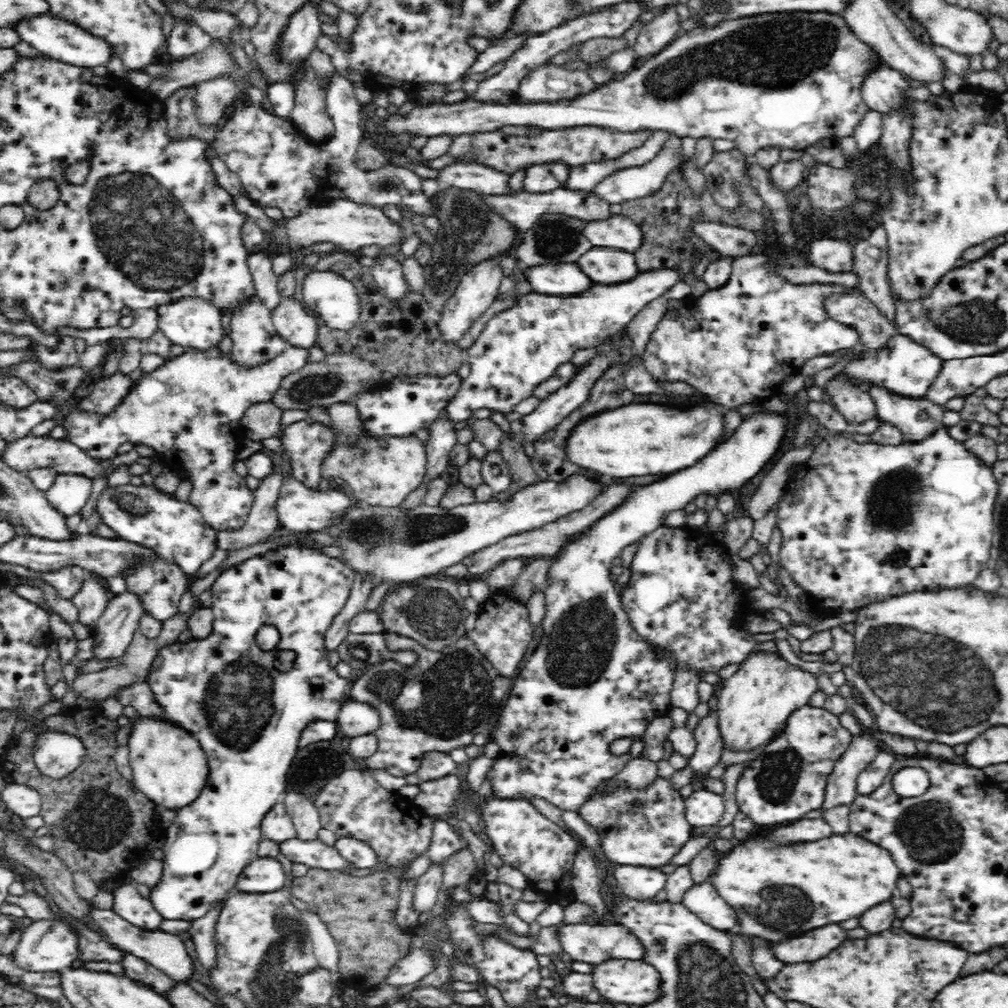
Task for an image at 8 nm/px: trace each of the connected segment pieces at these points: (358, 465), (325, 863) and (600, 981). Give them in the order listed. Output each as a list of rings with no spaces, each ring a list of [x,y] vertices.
[[[334,403],[328,409],[334,419],[330,428],[338,433],[338,444],[321,466],[322,476],[326,480],[333,477],[346,484],[349,493],[358,503],[386,510],[397,507],[406,498],[406,493],[422,484],[422,477],[426,472],[427,452],[425,443],[414,434],[380,438],[380,448],[380,440],[363,436],[354,404]]]
[[[318,837],[303,839],[291,838],[279,844],[280,850],[292,862],[304,863],[308,867],[327,871],[352,874],[358,866],[344,858],[336,845],[328,844]]]
[[[606,958],[602,962],[590,963],[589,973],[593,978],[593,986],[609,1002],[636,1002],[642,1006],[657,994],[659,972],[654,966],[634,958]]]

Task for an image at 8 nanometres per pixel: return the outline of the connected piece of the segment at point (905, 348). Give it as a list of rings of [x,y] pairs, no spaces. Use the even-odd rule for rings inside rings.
[[[895,335],[888,343],[876,351],[863,350],[860,359],[850,361],[844,368],[846,373],[856,377],[856,381],[863,385],[870,379],[874,383],[884,384],[884,387],[910,397],[926,395],[930,385],[936,380],[941,371],[944,359],[932,350],[925,348],[921,343],[905,335]]]

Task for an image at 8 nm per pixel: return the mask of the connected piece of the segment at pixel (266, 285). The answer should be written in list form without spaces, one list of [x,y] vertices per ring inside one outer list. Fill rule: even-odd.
[[[256,250],[249,253],[247,264],[256,293],[273,309],[278,304],[280,294],[277,287],[279,276],[272,271],[272,260],[268,255]]]

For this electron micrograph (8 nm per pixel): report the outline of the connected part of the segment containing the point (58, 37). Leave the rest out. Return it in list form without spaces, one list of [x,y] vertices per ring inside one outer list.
[[[38,12],[30,16],[20,17],[11,24],[11,29],[18,35],[19,40],[28,42],[32,48],[47,55],[50,59],[66,61],[70,64],[94,67],[106,64],[112,50],[102,39],[92,36],[84,28],[68,19],[58,17],[54,12]]]

